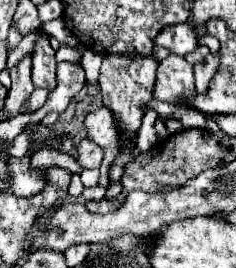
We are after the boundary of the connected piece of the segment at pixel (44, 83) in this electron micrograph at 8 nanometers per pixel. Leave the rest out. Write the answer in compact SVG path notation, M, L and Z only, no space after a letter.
M40 35L34 45L34 57L32 57L32 81L36 89L56 89L56 59L54 49L48 43L46 35Z

